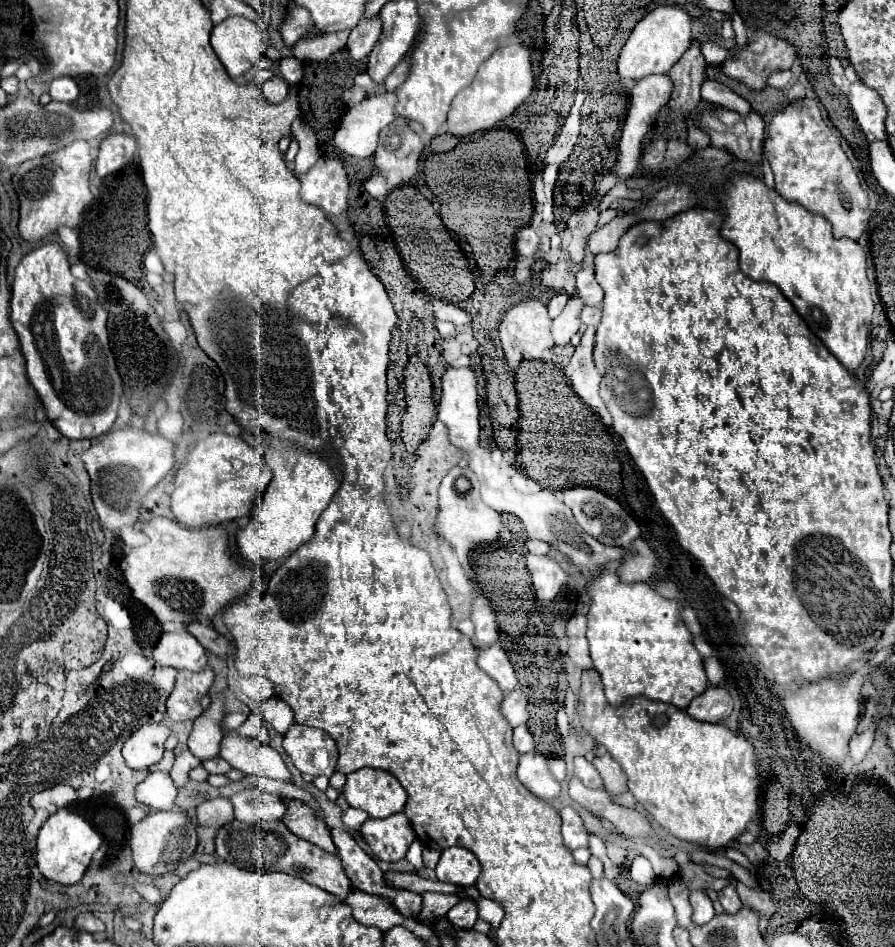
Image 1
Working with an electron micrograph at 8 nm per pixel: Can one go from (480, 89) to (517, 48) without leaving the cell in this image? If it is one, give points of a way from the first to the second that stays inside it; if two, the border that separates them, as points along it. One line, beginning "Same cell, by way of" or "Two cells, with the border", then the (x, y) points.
Same cell, by way of (505, 56)

